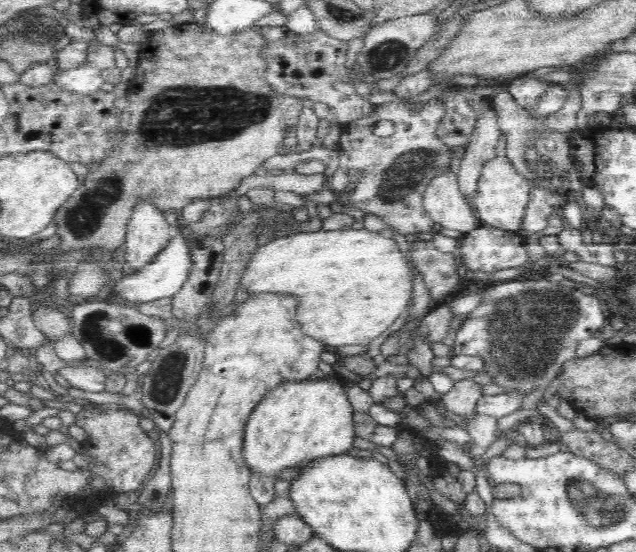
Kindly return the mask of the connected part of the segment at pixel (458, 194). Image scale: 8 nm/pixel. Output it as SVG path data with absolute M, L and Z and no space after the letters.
M450 169L430 180L423 194L423 208L437 228L458 230L465 235L483 225L464 199L457 175Z

